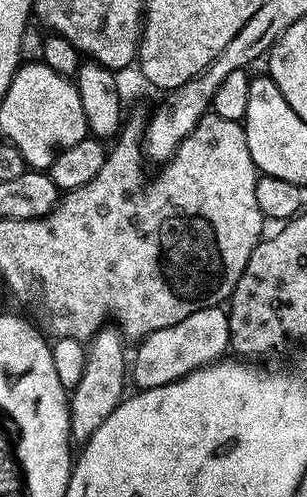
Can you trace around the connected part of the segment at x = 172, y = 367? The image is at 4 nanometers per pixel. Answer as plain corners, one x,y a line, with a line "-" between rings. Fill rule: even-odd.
214,305
202,309
189,315
189,319
181,319
181,323
173,323
173,327
161,327
138,342
139,350
133,353
133,381
139,389
165,387
165,383
173,383
206,365
215,364
226,354
223,352
228,352
230,344
226,308

